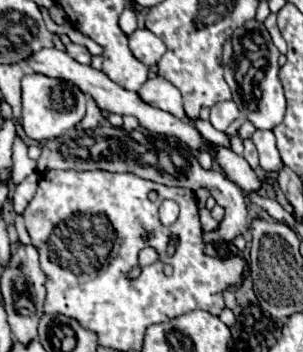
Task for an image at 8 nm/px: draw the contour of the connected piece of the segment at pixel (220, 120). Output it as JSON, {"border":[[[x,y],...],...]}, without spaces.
{"border":[[[222,101],[222,103],[216,103],[210,111],[210,123],[218,129],[218,131],[226,131],[228,125],[238,119],[240,111],[236,107],[234,101]]]}

